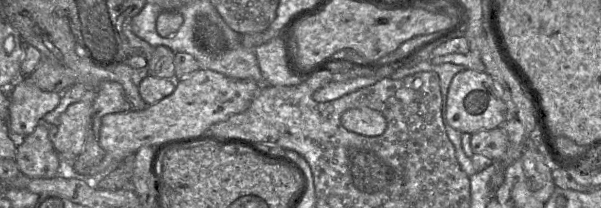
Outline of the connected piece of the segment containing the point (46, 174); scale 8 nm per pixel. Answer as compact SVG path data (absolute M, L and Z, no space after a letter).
M43 122L24 138L17 138L16 163L29 178L54 178L64 169L64 160L49 139L49 126Z

